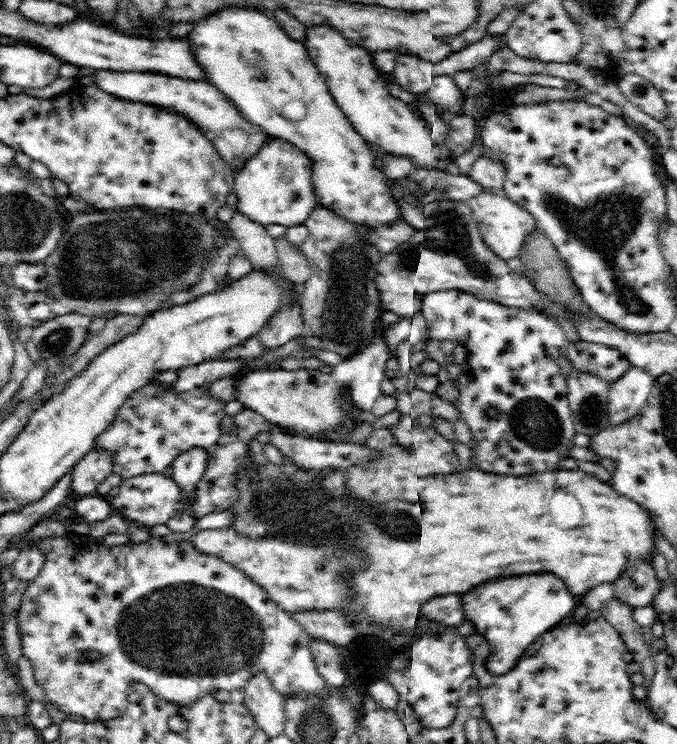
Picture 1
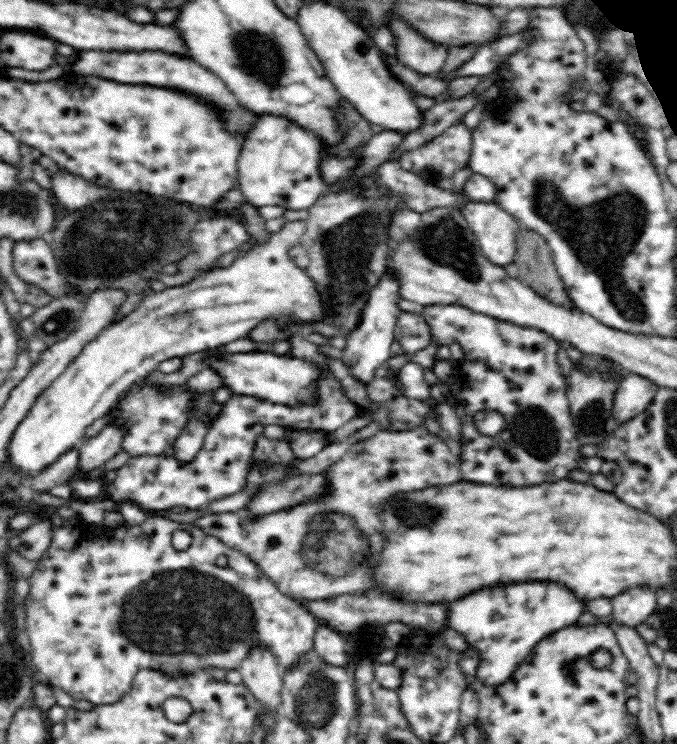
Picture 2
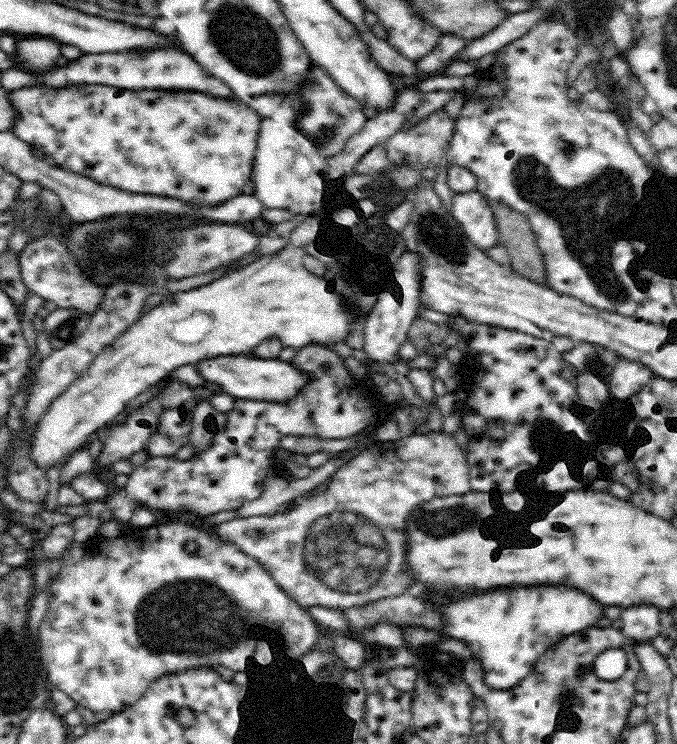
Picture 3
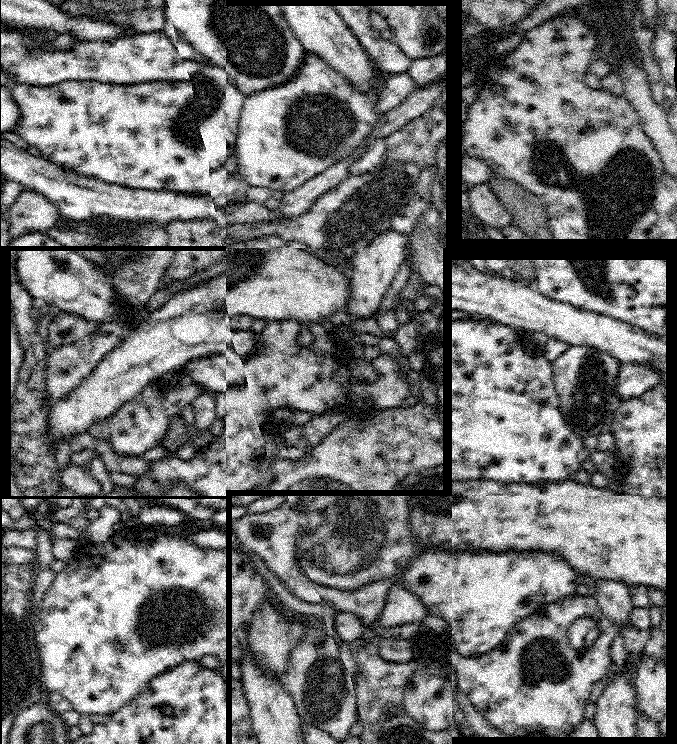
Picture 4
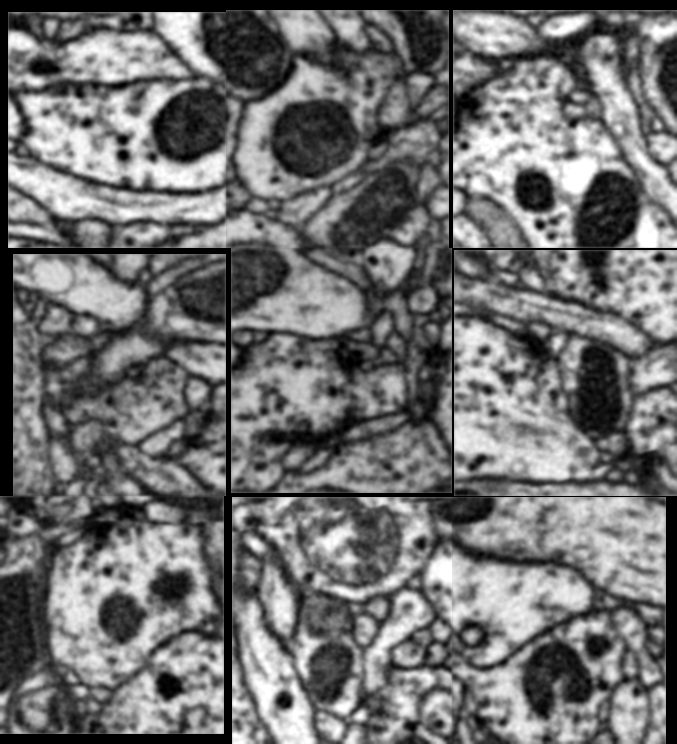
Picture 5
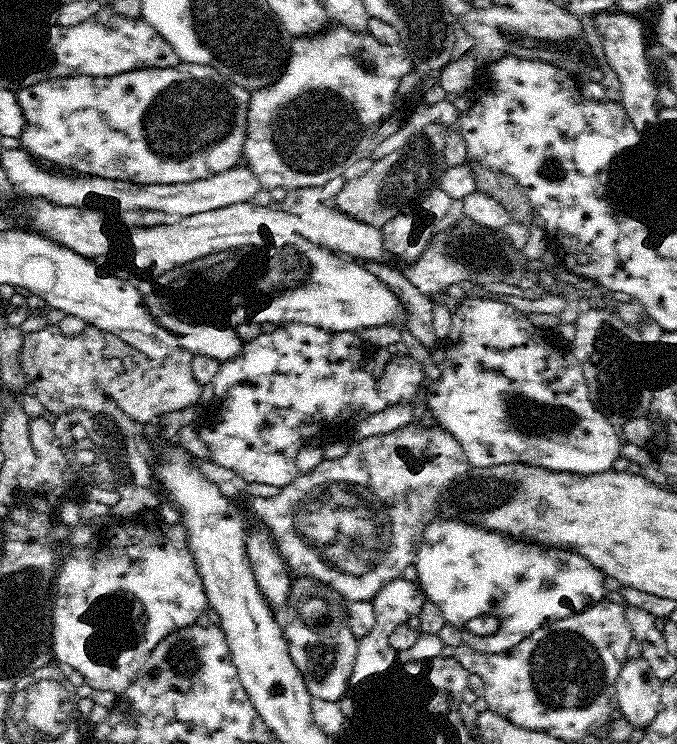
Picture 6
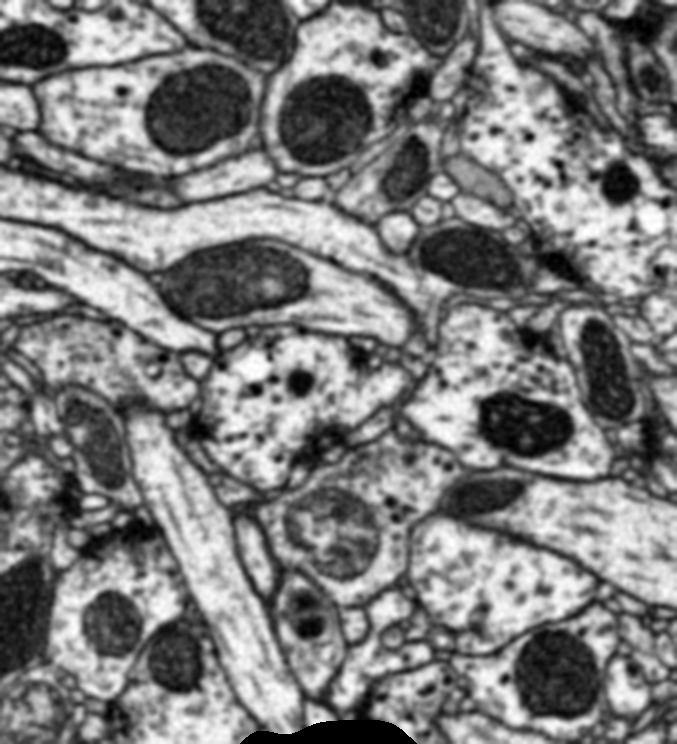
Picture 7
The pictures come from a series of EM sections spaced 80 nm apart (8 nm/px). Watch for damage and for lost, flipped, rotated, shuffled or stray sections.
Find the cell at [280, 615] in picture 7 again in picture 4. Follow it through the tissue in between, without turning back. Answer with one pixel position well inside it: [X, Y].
[326, 690]

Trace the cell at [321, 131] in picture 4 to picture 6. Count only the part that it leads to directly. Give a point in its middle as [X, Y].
[337, 101]

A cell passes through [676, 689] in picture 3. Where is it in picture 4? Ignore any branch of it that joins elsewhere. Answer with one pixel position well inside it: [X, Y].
[656, 692]

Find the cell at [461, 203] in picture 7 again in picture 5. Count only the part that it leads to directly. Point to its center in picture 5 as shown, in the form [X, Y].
[464, 229]

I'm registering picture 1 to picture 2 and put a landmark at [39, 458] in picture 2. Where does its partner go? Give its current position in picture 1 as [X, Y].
[38, 470]

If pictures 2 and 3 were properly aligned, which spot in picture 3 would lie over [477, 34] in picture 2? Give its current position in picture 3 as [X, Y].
[465, 25]

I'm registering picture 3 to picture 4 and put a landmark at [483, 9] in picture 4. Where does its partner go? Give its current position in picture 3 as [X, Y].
[464, 20]

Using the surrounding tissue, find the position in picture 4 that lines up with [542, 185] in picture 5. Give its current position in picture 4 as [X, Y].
[558, 154]

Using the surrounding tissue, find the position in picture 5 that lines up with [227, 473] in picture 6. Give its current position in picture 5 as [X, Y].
[221, 487]

